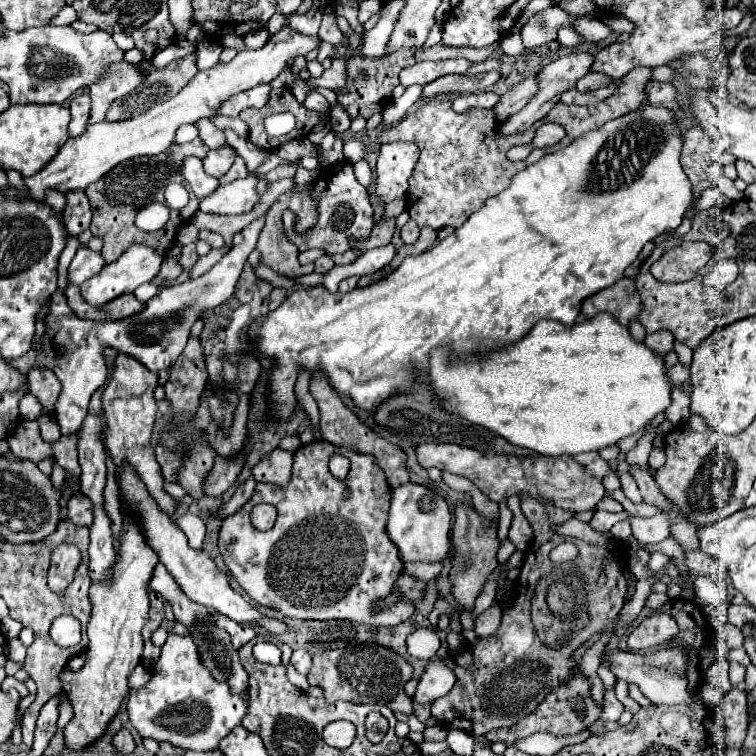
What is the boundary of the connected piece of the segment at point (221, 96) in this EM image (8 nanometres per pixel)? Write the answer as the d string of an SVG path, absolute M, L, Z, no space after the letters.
M291 27L281 29L277 35L271 35L265 47L257 51L243 51L233 61L219 63L213 69L199 71L175 97L153 105L145 113L123 119L123 121L101 121L97 125L89 125L81 137L69 139L65 147L47 163L39 173L33 177L27 177L25 183L31 191L31 197L37 201L45 199L45 189L59 189L61 193L67 193L69 189L81 189L85 191L89 183L103 177L113 165L119 165L121 161L129 161L133 157L141 155L159 155L169 149L169 145L175 139L175 131L179 125L185 123L197 123L199 119L213 119L221 107L223 101L229 97L247 91L255 87L257 83L269 83L273 81L285 67L289 57L307 55L311 49L319 47L319 37L309 37L293 31Z

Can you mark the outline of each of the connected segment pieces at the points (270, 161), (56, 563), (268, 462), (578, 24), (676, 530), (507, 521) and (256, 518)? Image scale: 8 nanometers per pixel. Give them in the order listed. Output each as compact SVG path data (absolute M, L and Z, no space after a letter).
M271 153L267 159L265 159L265 163L255 171L255 173L267 173L267 171L271 171L271 169L275 169L275 167L279 167L279 165L285 165L285 163L289 163L289 161L285 161L285 159L281 159L279 155L275 155L275 153Z
M63 543L53 551L51 567L49 567L49 575L47 575L47 583L53 593L57 593L59 597L65 595L67 587L73 581L79 561L81 561L81 553L75 545Z
M273 449L269 455L261 459L261 465L257 463L253 467L253 477L257 481L267 481L275 485L287 485L291 477L294 454L283 449Z
M575 17L571 27L585 39L585 41L601 41L609 37L613 31L601 23L599 19L589 19L589 17Z
M675 519L673 525L673 533L671 533L679 545L687 551L687 549L699 549L699 541L697 541L697 527L691 525L687 519Z
M503 499L499 503L499 519L498 519L498 530L497 536L501 543L501 541L505 540L508 537L508 531L511 526L513 514L507 506L507 499Z
M261 504L255 506L251 513L251 521L256 529L266 531L273 527L277 517L275 507L261 510Z

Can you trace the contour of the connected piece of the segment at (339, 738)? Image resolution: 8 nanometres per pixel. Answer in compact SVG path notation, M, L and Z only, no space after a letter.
M333 721L333 723L329 723L325 727L323 737L325 737L325 743L327 745L343 749L343 747L349 747L353 743L355 727L349 721Z

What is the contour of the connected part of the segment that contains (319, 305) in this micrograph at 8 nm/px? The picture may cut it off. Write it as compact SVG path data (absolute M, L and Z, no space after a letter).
M643 105L627 115L621 115L617 119L607 121L605 125L601 125L595 131L583 133L579 139L575 139L573 143L569 143L565 149L559 149L555 153L547 153L543 155L537 163L529 165L527 169L519 171L517 177L513 177L513 183L499 195L491 197L481 211L475 211L465 223L463 227L455 229L453 235L449 235L447 239L439 241L435 247L427 249L425 253L417 255L417 257L407 257L399 269L395 269L389 277L369 285L369 287L357 287L349 293L329 293L327 289L321 287L303 287L293 291L275 311L269 311L267 317L257 319L251 325L251 339L257 345L257 357L273 357L275 359L275 371L271 373L269 379L269 399L271 399L271 415L279 421L289 419L289 415L293 413L293 405L297 401L293 385L295 385L295 375L297 371L293 371L293 367L307 367L311 371L323 371L329 375L329 383L333 385L333 389L337 393L343 395L351 395L353 403L359 409L375 409L377 405L381 405L381 401L385 401L385 397L391 397L399 391L411 391L413 379L425 377L429 375L427 369L427 361L429 361L429 349L439 347L439 345L451 345L455 351L457 349L475 349L475 347L483 347L483 349L497 349L497 347L505 347L511 345L513 341L519 341L529 329L531 325L535 325L541 319L557 319L563 325L573 325L579 311L581 311L581 303L607 289L609 285L615 285L621 277L623 271L637 259L637 255L641 253L643 245L647 241L653 241L659 235L665 235L669 231L675 231L687 209L693 205L693 193L691 193L691 183L689 177L685 175L683 167L681 167L681 149L683 149L683 131L681 125L677 121L677 115L663 107L663 105Z

